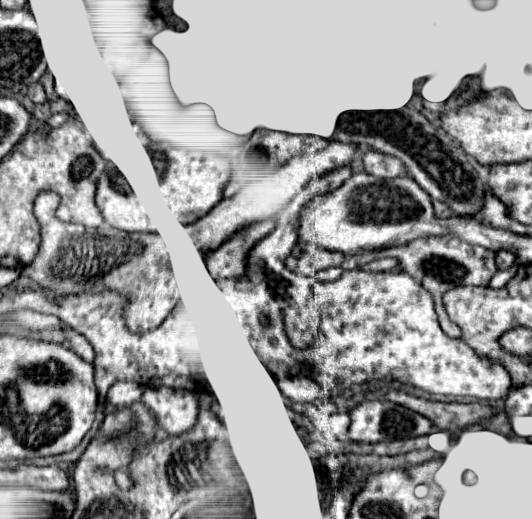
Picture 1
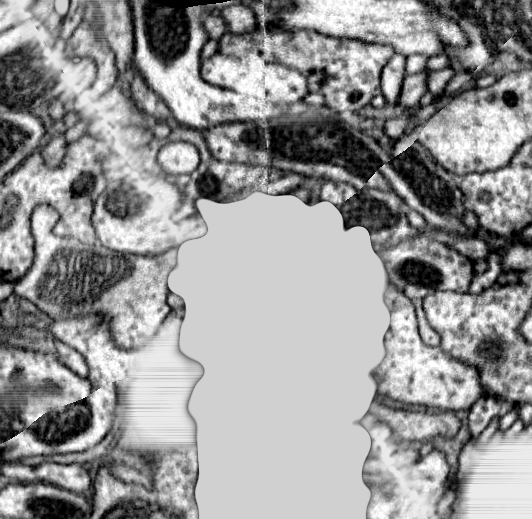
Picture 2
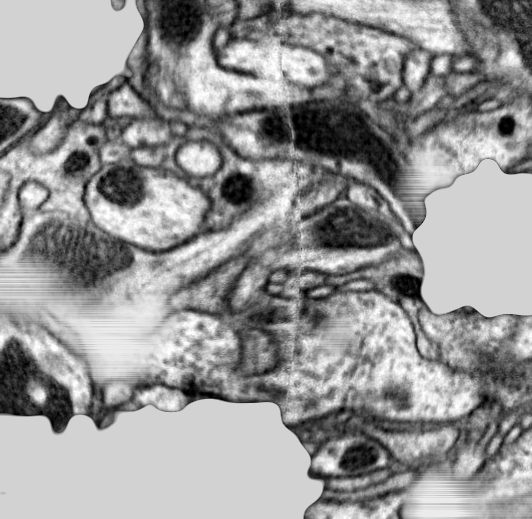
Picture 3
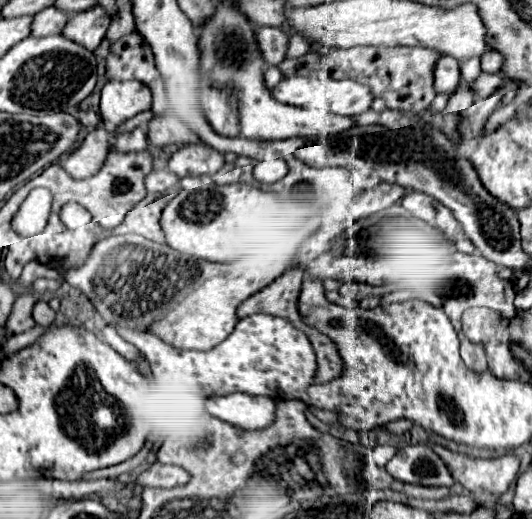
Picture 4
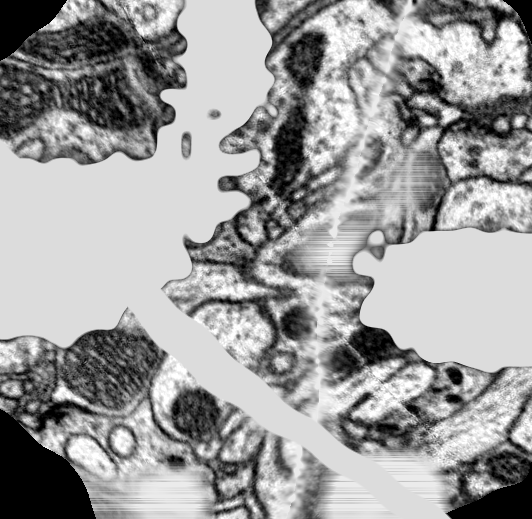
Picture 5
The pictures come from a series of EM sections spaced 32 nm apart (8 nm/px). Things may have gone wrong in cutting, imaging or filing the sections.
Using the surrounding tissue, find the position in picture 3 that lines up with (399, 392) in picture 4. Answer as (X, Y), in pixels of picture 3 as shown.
(342, 384)

